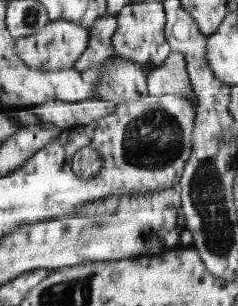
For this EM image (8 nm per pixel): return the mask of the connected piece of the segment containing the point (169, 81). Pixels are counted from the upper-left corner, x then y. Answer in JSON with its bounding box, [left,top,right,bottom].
[146,50,192,98]

